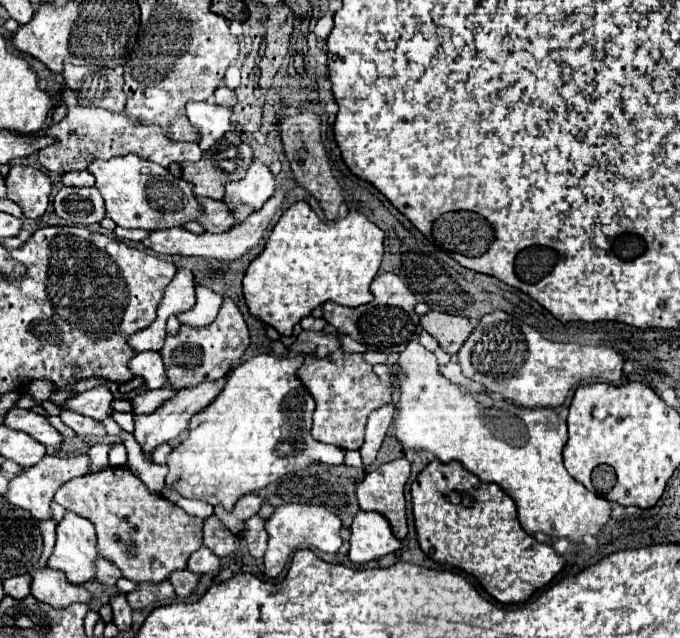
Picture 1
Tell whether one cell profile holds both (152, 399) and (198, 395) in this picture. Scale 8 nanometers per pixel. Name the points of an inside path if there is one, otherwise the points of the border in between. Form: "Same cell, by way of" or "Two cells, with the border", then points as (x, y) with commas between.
Two cells, with the border (134, 415), (144, 415), (155, 412), (167, 399), (170, 399), (171, 397), (173, 397), (174, 394), (176, 394), (177, 389)

